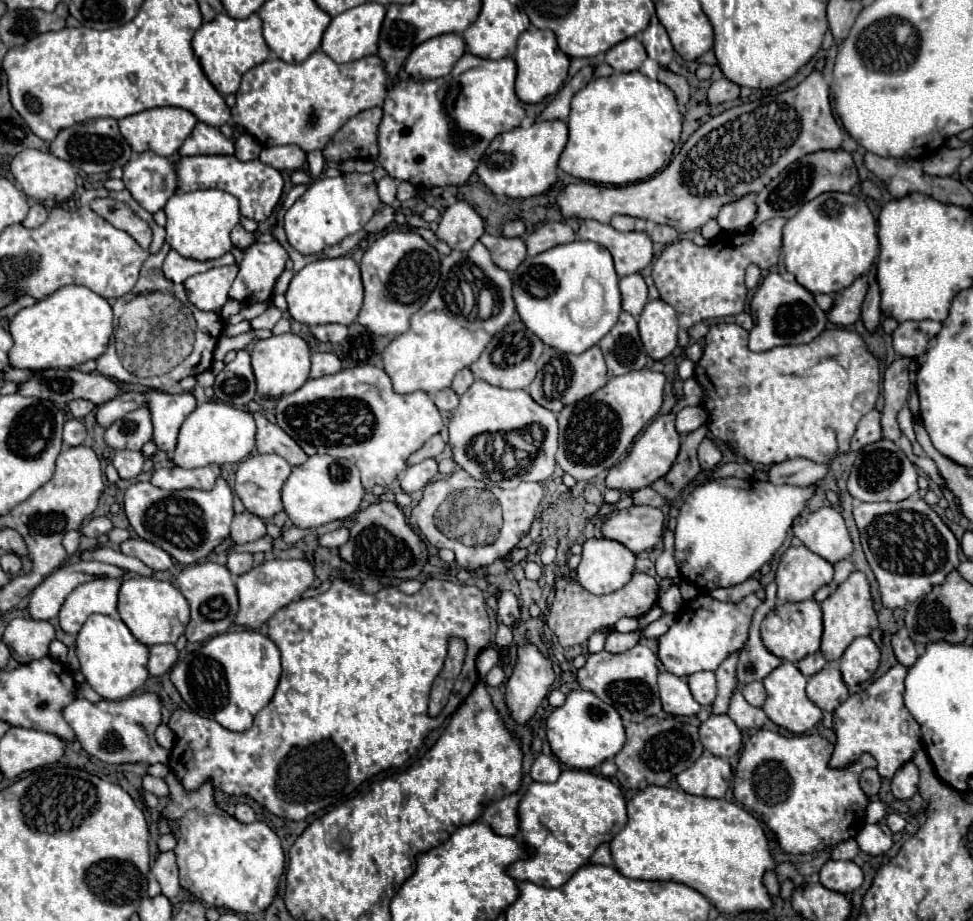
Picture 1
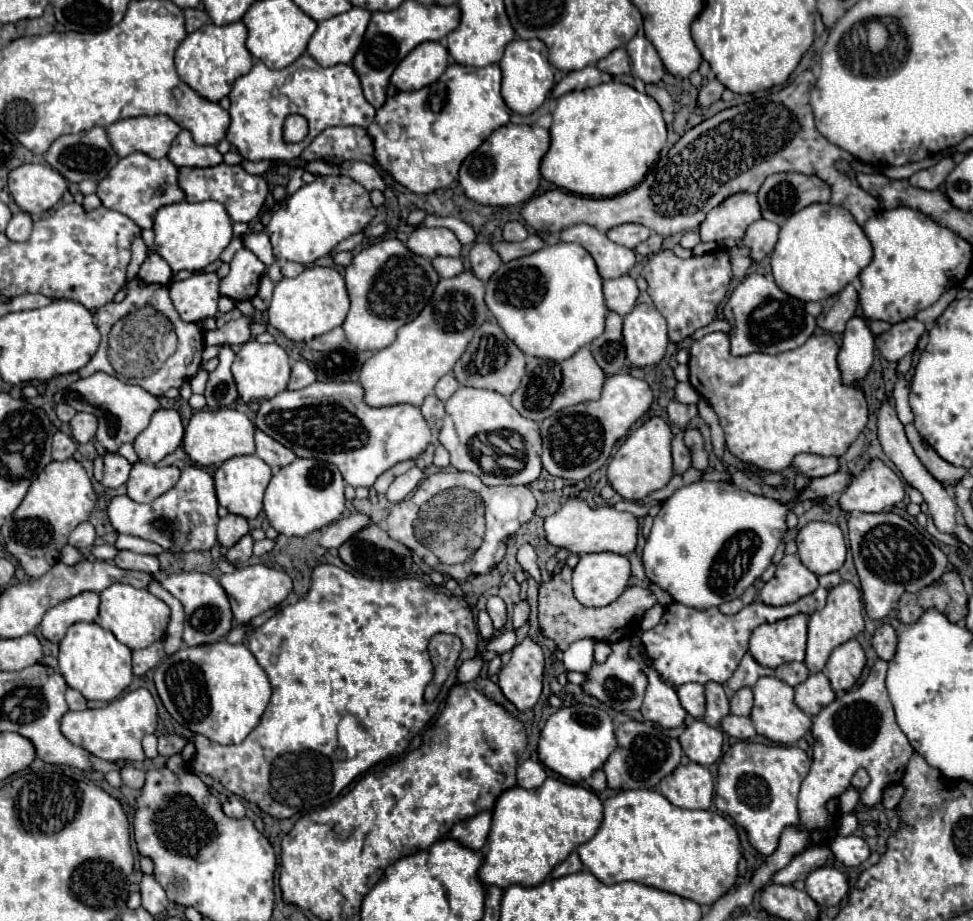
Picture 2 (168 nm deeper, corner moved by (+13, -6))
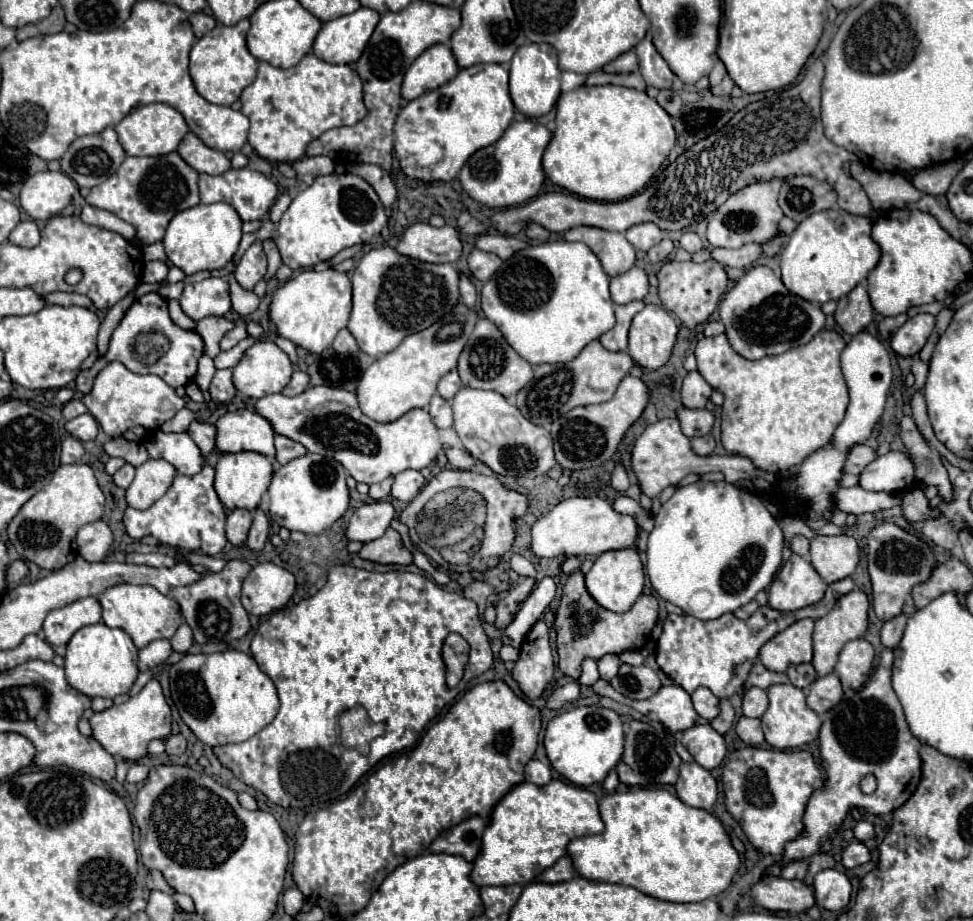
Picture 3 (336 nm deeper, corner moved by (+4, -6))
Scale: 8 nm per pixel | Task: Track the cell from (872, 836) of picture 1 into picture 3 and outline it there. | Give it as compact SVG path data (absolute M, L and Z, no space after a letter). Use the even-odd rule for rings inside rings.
M852 840L846 850L842 852L842 864L844 868L854 868L860 864L866 864L870 860L870 850L860 842L860 840Z

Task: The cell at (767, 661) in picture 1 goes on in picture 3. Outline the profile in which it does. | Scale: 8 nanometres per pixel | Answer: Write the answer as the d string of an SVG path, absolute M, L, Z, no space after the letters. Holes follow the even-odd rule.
M756 662L748 674L748 680L744 682L744 690L748 690L750 686L758 686L762 690L766 690L772 684L786 684L788 676L780 674L780 672L772 672L768 668L764 668L760 662Z

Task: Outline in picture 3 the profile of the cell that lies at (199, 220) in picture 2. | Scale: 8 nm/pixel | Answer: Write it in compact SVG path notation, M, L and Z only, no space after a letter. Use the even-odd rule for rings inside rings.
M226 202L198 204L194 208L178 212L164 234L164 250L168 260L178 266L184 274L194 274L200 270L220 270L238 250L242 238L242 218Z

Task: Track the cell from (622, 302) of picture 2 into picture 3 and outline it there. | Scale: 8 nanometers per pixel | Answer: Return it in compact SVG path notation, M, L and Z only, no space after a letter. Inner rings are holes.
M630 268L622 276L614 276L610 280L610 294L614 304L628 304L634 300L642 300L648 294L648 278L642 268Z

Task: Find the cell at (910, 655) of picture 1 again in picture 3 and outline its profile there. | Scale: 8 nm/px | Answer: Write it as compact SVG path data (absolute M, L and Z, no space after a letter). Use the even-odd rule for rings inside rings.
M900 614L900 616L896 616L894 620L888 620L884 626L882 626L882 632L880 632L880 636L882 636L882 644L888 648L888 650L894 650L896 646L898 646L898 642L900 642L900 638L902 638L902 632L904 632L904 626L906 626L906 616L904 614Z

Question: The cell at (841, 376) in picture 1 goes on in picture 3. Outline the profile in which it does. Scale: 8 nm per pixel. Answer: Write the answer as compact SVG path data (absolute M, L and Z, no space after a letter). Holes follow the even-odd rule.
M822 330L818 336L814 336L814 340L810 340L810 344L804 344L802 348L790 348L790 352L764 356L760 360L746 360L732 350L726 334L698 340L694 352L698 360L698 372L714 390L724 394L722 446L732 454L752 458L758 468L776 474L800 466L806 456L826 448L832 442L834 430L842 422L848 404L848 388L840 372L840 354L844 346L846 342L838 332Z

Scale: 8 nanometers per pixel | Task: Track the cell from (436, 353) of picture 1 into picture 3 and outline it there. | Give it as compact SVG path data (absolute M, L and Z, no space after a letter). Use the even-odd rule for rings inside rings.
M458 302L454 306L454 316L458 316L458 320L466 320L466 332L462 332L460 338L438 340L438 330L442 328L442 324L434 322L430 328L406 336L396 350L380 356L362 374L358 382L358 402L366 416L378 422L390 422L412 408L426 408L430 404L430 398L434 396L440 378L456 368L458 356L466 346L478 320L478 312L468 308L464 302Z

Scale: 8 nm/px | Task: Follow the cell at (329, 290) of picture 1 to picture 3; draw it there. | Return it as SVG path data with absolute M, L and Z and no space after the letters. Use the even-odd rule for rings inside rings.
M334 268L324 272L316 270L296 272L288 282L284 282L276 290L270 304L270 320L276 322L278 334L310 352L326 350L334 342L338 330L342 330L348 324L350 312L352 312L350 278Z

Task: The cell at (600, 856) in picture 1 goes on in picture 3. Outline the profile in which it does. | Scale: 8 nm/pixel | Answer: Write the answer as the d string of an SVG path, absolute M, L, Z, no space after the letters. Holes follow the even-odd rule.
M566 854L552 868L548 868L546 872L542 872L542 876L538 880L540 882L566 882L566 880L570 880L574 876L576 876L576 870L574 870L572 858Z

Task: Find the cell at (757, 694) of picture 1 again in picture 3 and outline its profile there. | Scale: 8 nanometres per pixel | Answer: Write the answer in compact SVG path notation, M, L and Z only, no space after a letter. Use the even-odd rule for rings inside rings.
M748 688L742 698L742 712L748 718L760 718L768 708L768 696L762 688Z

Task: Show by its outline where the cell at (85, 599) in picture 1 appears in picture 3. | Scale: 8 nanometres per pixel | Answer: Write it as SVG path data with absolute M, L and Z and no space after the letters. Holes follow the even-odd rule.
M88 596L64 608L52 610L44 620L44 634L50 644L60 646L66 644L78 628L98 624L100 620L102 620L102 606L98 598Z

